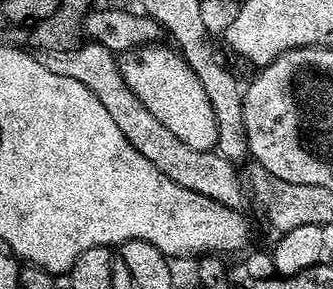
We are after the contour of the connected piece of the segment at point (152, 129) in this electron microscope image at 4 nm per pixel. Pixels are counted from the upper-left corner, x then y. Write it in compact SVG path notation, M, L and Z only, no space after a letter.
M82 43L67 51L42 49L36 54L36 59L43 63L43 67L47 67L47 71L55 71L55 75L67 75L67 79L83 83L83 87L87 87L87 91L91 91L91 95L103 103L119 131L123 131L127 143L131 143L131 147L135 147L143 159L155 163L155 167L159 167L169 179L225 206L238 208L242 204L241 179L234 162L216 151L195 151L187 147L187 143L175 139L175 135L171 135L171 131L167 131L167 127L163 127L163 123L159 123L159 119L155 119L155 115L151 115L151 111L147 111L147 107L143 107L143 103L139 103L137 96L127 87L118 58L107 47Z

